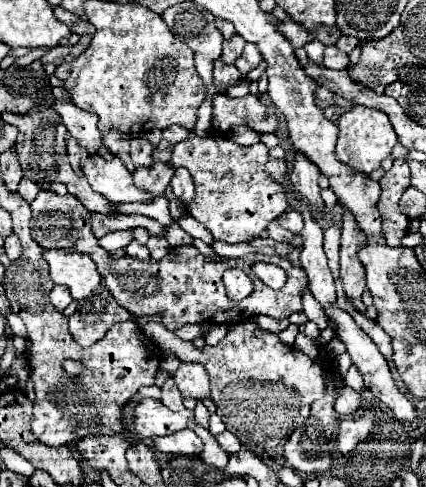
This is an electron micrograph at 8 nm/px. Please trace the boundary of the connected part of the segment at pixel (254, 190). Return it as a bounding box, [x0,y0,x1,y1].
[170,133,288,241]

